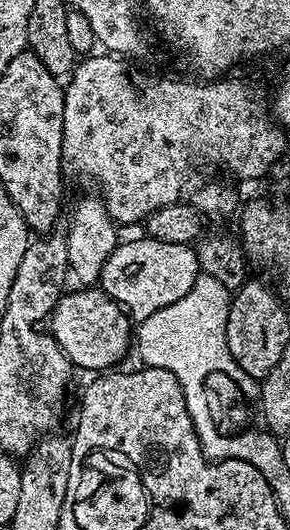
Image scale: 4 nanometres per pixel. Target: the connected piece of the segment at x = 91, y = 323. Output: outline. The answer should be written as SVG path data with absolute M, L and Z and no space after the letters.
M76 288L76 291L65 292L60 295L56 305L52 307L50 315L50 333L52 339L62 348L62 352L68 357L73 367L91 372L111 371L124 358L124 353L129 353L134 342L134 326L123 306L99 288Z

